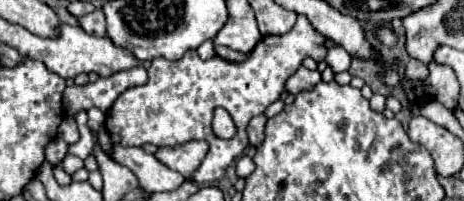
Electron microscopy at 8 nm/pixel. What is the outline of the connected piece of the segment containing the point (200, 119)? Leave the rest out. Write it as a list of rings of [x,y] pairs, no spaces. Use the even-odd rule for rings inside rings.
[[[297,16],[291,32],[283,36],[265,36],[245,62],[227,62],[219,56],[201,60],[197,50],[187,50],[179,60],[153,58],[147,84],[123,92],[107,112],[105,126],[111,134],[121,136],[123,146],[155,144],[161,148],[185,144],[189,140],[205,140],[211,146],[207,162],[199,166],[193,180],[199,184],[217,182],[225,174],[225,168],[247,148],[247,122],[253,116],[263,114],[269,104],[281,96],[285,80],[297,72],[305,56],[311,56],[317,62],[325,58],[327,50],[323,50],[319,42],[323,42],[323,36],[305,16]],[[217,106],[223,106],[237,124],[237,134],[231,140],[221,140],[211,130],[211,118]]]

